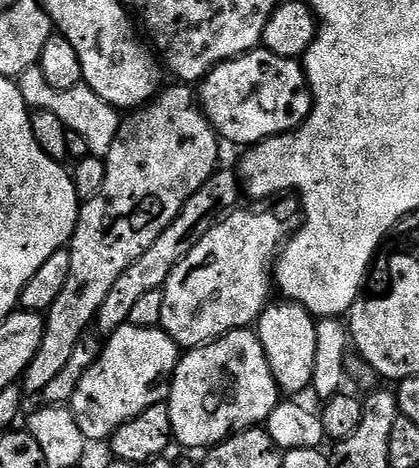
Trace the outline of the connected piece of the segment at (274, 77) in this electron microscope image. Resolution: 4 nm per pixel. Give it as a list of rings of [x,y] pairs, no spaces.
[[[266,48],[250,50],[247,54],[212,68],[198,87],[197,97],[203,113],[211,121],[220,139],[224,143],[232,142],[235,146],[243,146],[242,148],[250,148],[256,142],[263,142],[266,138],[276,138],[279,134],[287,134],[297,129],[310,116],[311,105],[315,102],[302,61],[277,56]]]

